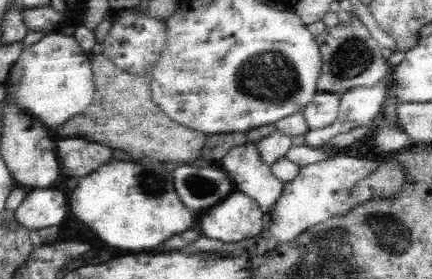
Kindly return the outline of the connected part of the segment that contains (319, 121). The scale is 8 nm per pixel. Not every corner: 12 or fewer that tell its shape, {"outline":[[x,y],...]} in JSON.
{"outline":[[318,92],[301,111],[311,130],[338,118],[341,96]]}

